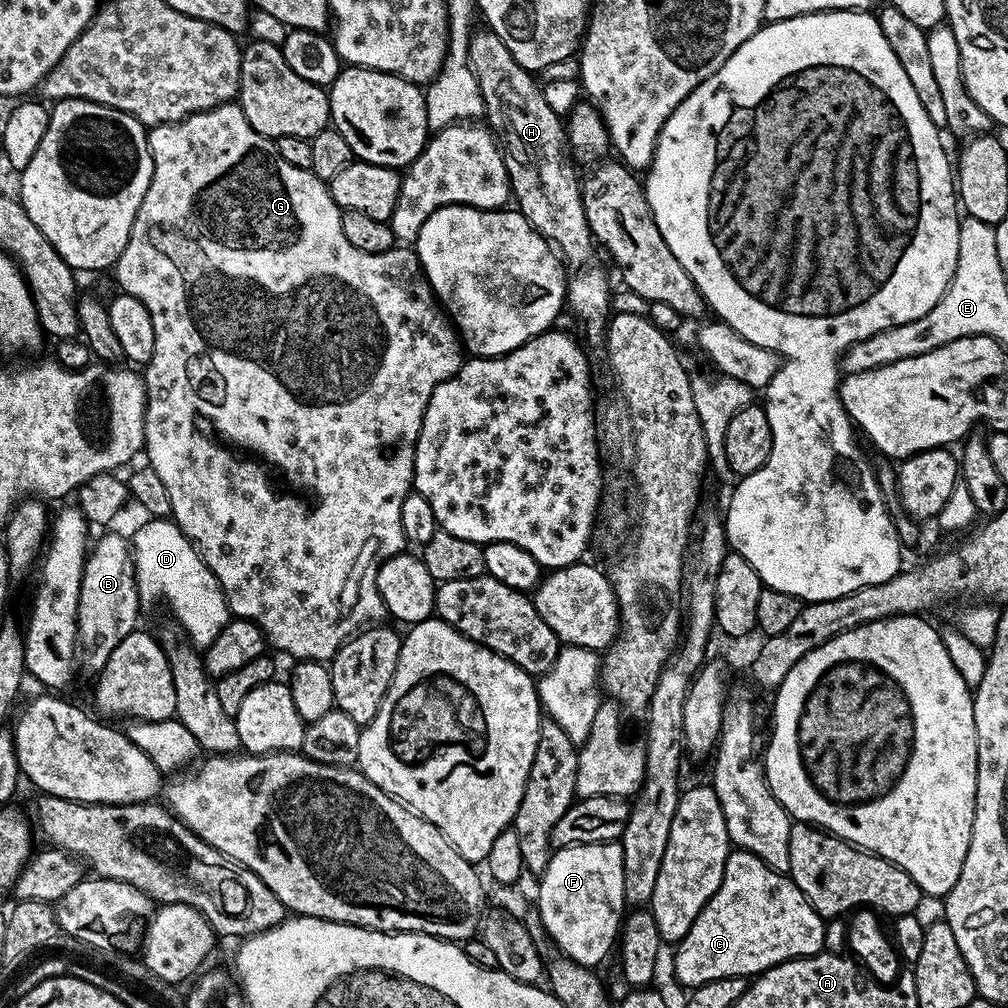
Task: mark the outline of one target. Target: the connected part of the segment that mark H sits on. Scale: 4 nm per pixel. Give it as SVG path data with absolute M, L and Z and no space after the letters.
M480 30L473 31L472 40L469 42L469 62L472 64L473 74L477 78L477 82L481 87L481 94L484 98L484 116L486 117L487 127L491 128L493 136L496 137L503 153L504 161L506 162L506 174L508 175L508 182L510 185L511 195L514 200L517 200L518 211L526 217L526 219L532 223L532 225L540 231L541 234L548 239L548 243L556 249L561 261L566 265L567 276L566 276L566 304L572 312L577 316L578 319L584 323L584 332L588 335L588 340L592 344L600 344L602 337L606 332L606 321L609 319L610 311L608 312L608 303L612 300L612 292L608 289L608 276L599 268L598 265L592 261L592 248L594 249L594 237L592 231L588 228L588 219L584 213L584 198L582 195L582 180L578 175L576 177L577 165L574 163L571 155L564 156L564 148L566 152L566 124L561 116L554 114L554 110L550 110L550 106L546 102L544 97L543 87L538 83L537 77L533 73L529 72L527 68L516 61L514 54L510 54L510 50L506 50L506 42L502 42L502 38L498 38L498 34L494 34L491 30Z

